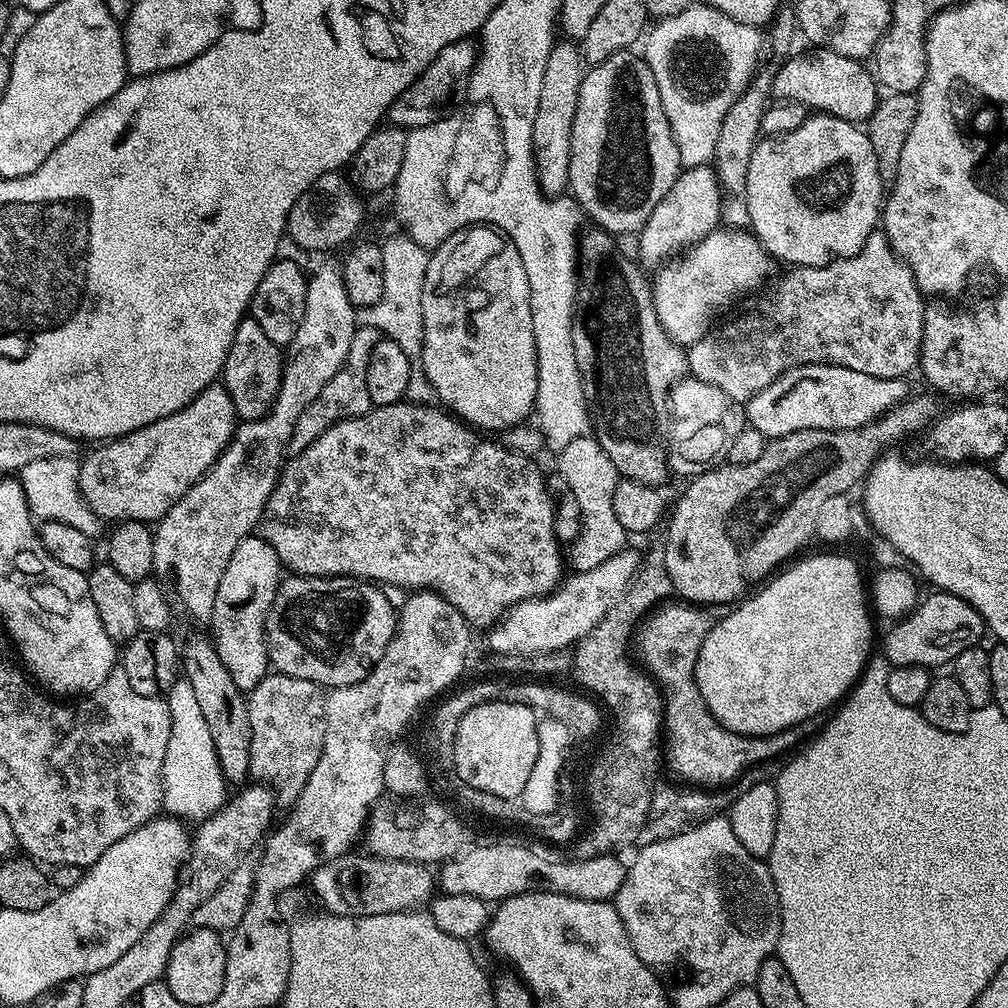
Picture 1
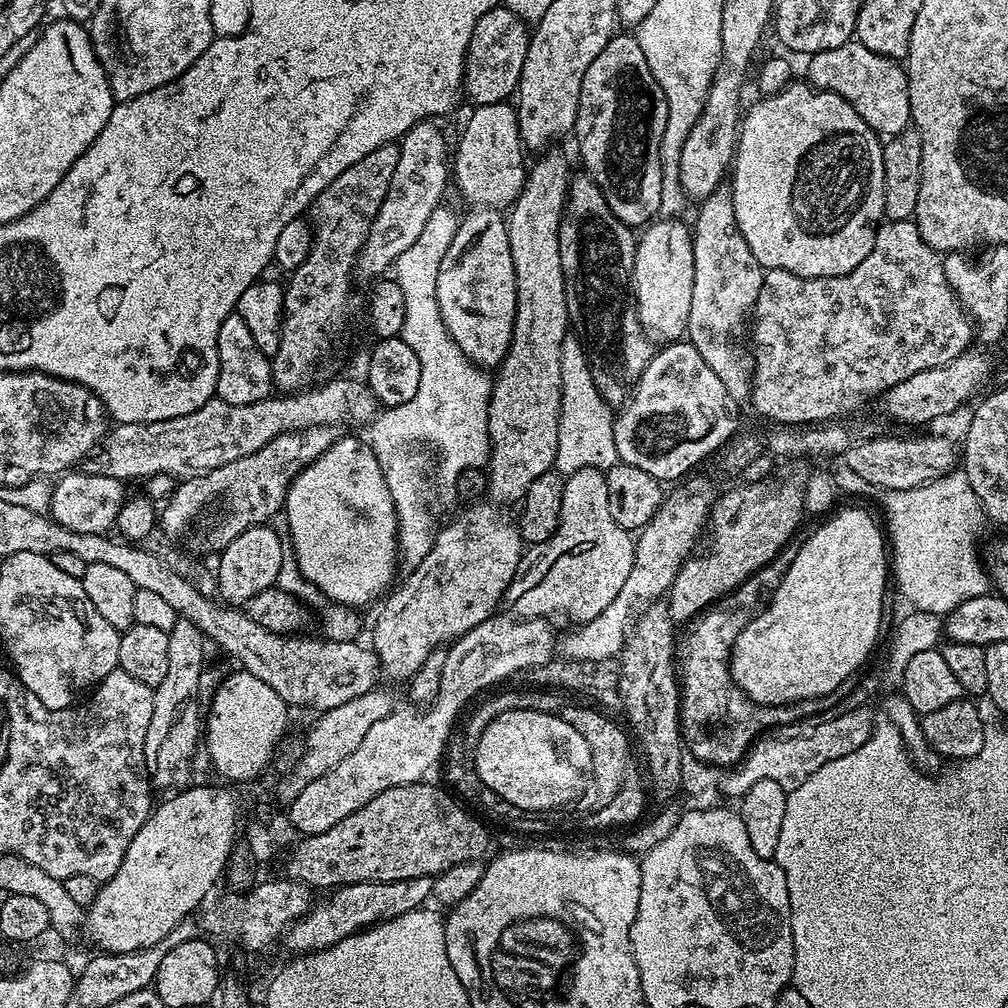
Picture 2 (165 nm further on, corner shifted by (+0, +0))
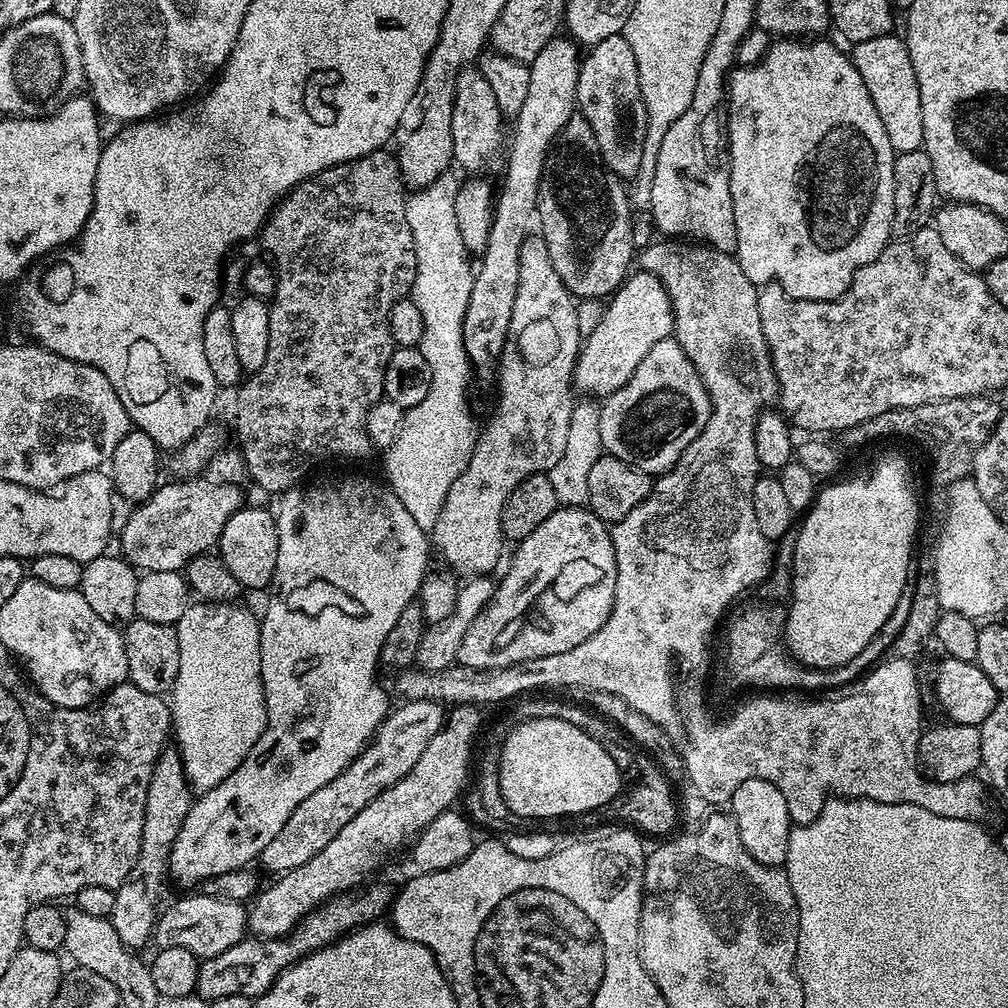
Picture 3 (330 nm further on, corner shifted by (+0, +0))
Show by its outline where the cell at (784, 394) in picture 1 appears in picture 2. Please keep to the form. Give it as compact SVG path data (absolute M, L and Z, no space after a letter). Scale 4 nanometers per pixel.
M975 350L963 352L957 360L946 362L946 366L934 366L934 370L922 370L922 374L914 374L906 378L906 382L898 382L889 392L879 397L884 412L892 420L900 424L928 424L931 420L940 420L951 412L956 412L994 372L994 364L988 361L984 352Z

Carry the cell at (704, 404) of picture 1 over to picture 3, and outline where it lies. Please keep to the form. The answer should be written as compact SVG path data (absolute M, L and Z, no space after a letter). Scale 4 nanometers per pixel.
M669 338L650 346L650 354L646 354L646 358L638 362L638 370L630 374L626 386L603 397L598 430L602 430L602 446L607 455L616 456L643 472L663 474L676 465L678 458L682 458L686 446L690 446L690 442L694 442L694 438L702 434L711 413L712 403L698 370L694 370L694 362L686 358L677 340Z

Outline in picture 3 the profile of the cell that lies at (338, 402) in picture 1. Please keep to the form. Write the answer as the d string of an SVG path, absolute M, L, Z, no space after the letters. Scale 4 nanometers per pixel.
M176 478L173 479L173 484L161 483L159 487L157 487L156 491L153 492L150 499L144 500L142 503L135 505L135 507L131 509L133 512L129 514L128 521L125 522L124 529L122 529L120 532L121 550L119 549L119 551L122 553L123 559L127 560L133 568L137 570L143 570L144 572L157 572L158 570L166 570L167 572L180 572L186 568L190 560L194 559L198 555L211 553L213 549L219 545L220 535L226 526L226 522L242 506L242 500L240 500L240 488L238 486L239 483L219 482L220 484L215 484L215 482L212 480L200 479L204 478Z

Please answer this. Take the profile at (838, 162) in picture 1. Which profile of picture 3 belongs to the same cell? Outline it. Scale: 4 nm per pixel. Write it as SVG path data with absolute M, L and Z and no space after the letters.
M780 38L768 47L768 52L762 57L758 63L747 66L740 66L729 75L726 81L726 143L728 146L728 169L730 170L730 198L734 202L734 226L738 230L738 242L736 243L736 251L734 253L736 260L742 266L742 274L746 274L746 278L750 278L750 282L757 286L761 284L775 283L782 286L782 290L786 290L788 296L794 297L796 300L836 300L850 286L850 282L854 278L856 271L862 266L866 266L866 262L874 262L874 258L878 258L878 254L882 254L882 250L893 239L892 223L894 222L894 162L897 153L893 152L890 146L890 138L886 138L886 129L882 126L882 118L878 114L878 110L874 106L874 98L870 98L870 90L866 90L866 82L862 82L862 74L858 74L858 70L852 62L851 55L847 51L844 52L840 48L835 48L830 41L824 40L828 38Z

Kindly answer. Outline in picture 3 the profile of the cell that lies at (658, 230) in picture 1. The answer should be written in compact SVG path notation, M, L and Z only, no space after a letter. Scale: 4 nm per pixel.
M633 271L604 306L600 321L583 341L572 375L573 389L588 398L603 398L626 386L630 374L638 370L638 362L650 354L650 346L673 335L672 303L662 282L654 274Z

